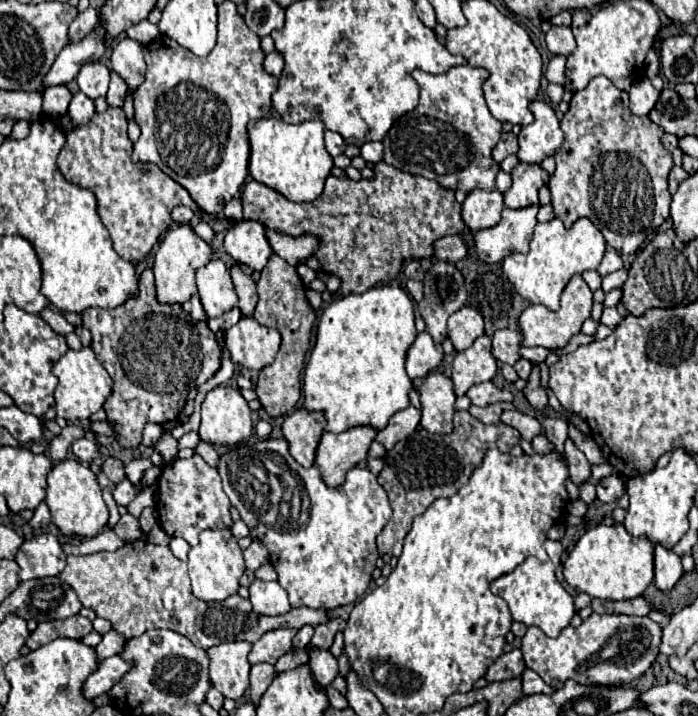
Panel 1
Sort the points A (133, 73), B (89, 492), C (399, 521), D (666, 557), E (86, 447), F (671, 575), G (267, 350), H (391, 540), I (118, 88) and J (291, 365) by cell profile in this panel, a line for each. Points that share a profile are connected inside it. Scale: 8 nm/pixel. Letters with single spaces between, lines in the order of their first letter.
A
B
C H
D F
E
G
I
J

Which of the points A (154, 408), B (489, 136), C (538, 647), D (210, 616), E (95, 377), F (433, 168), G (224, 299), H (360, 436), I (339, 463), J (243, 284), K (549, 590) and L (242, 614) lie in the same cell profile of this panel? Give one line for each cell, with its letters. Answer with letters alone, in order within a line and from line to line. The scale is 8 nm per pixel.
A
B F
C
D L
E
G
H I
J
K

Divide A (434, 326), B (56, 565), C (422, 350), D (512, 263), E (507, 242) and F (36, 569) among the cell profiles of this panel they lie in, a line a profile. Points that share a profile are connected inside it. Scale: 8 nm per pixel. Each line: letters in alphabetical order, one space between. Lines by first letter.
A
B F
C
D
E

